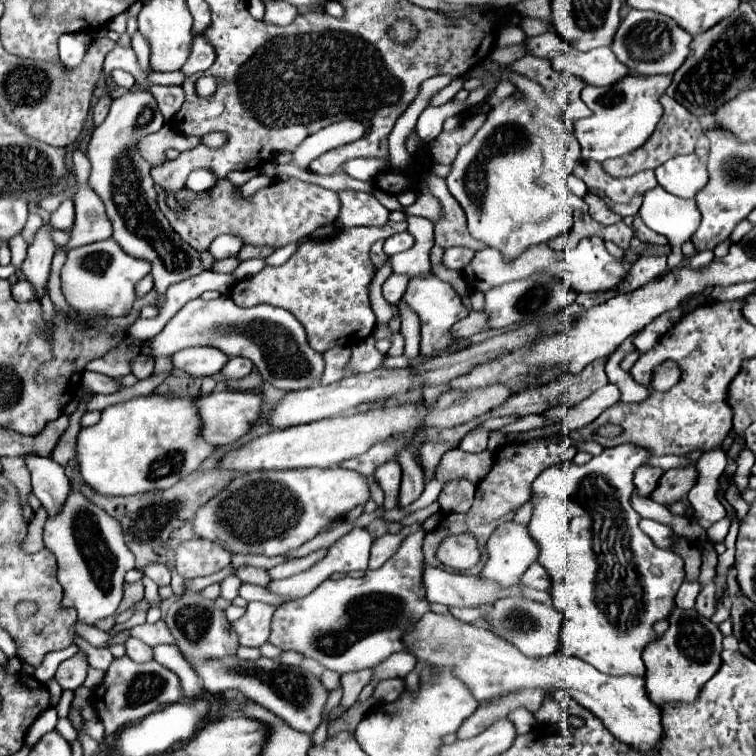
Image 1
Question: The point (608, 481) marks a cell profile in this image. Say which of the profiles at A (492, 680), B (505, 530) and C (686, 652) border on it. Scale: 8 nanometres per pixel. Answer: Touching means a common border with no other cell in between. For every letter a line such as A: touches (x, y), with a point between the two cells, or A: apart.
A: touches (597, 668)
B: touches (535, 541)
C: touches (642, 652)

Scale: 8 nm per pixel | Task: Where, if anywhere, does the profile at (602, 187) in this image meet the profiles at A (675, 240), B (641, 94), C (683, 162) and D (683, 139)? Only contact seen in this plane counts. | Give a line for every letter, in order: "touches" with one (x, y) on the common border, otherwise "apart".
A: touches (643, 197)
B: touches (593, 161)
C: touches (655, 177)
D: touches (623, 176)

